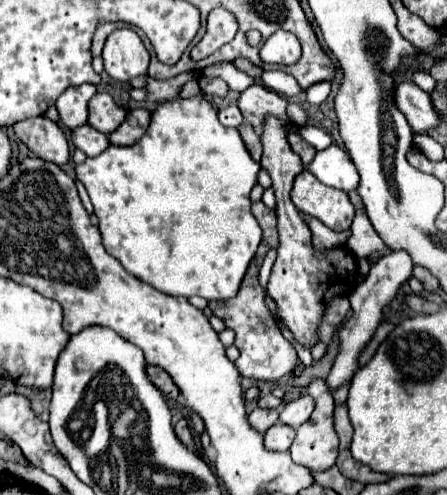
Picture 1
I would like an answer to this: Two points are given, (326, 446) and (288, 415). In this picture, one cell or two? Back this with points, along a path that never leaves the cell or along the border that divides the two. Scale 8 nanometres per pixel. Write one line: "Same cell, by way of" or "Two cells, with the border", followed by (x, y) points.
Two cells, with the border (296, 429), (303, 422), (307, 422), (314, 412), (313, 397), (307, 393)

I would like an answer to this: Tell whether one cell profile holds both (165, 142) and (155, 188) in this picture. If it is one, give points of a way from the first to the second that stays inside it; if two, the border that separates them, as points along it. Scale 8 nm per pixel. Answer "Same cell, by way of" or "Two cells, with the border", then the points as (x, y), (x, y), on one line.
Same cell, by way of (163, 165)

